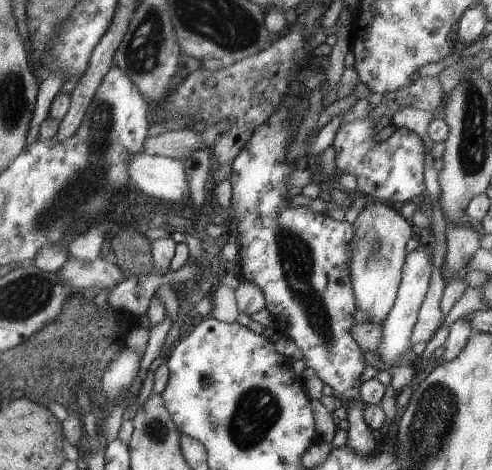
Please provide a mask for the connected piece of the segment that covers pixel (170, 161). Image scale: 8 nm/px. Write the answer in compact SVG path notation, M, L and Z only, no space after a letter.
M141 152L129 160L127 169L129 179L150 198L178 205L188 197L188 179L180 160Z

